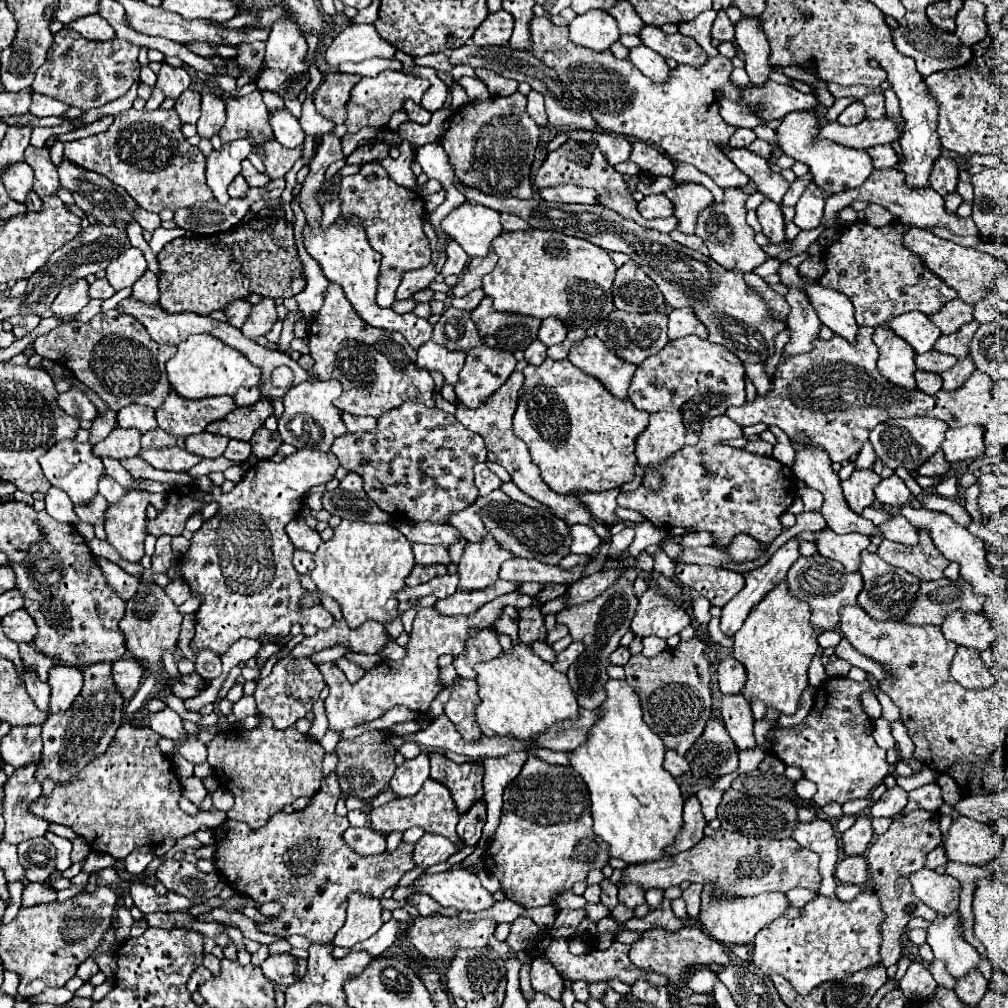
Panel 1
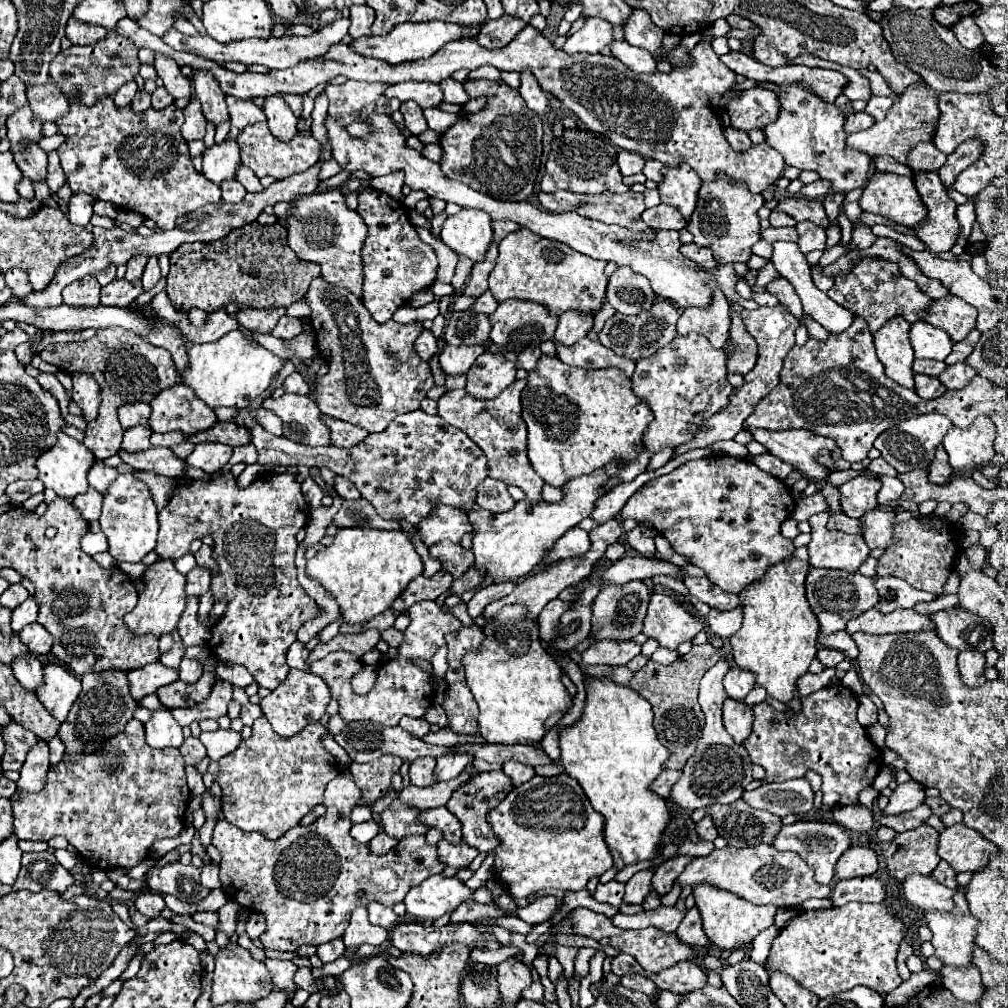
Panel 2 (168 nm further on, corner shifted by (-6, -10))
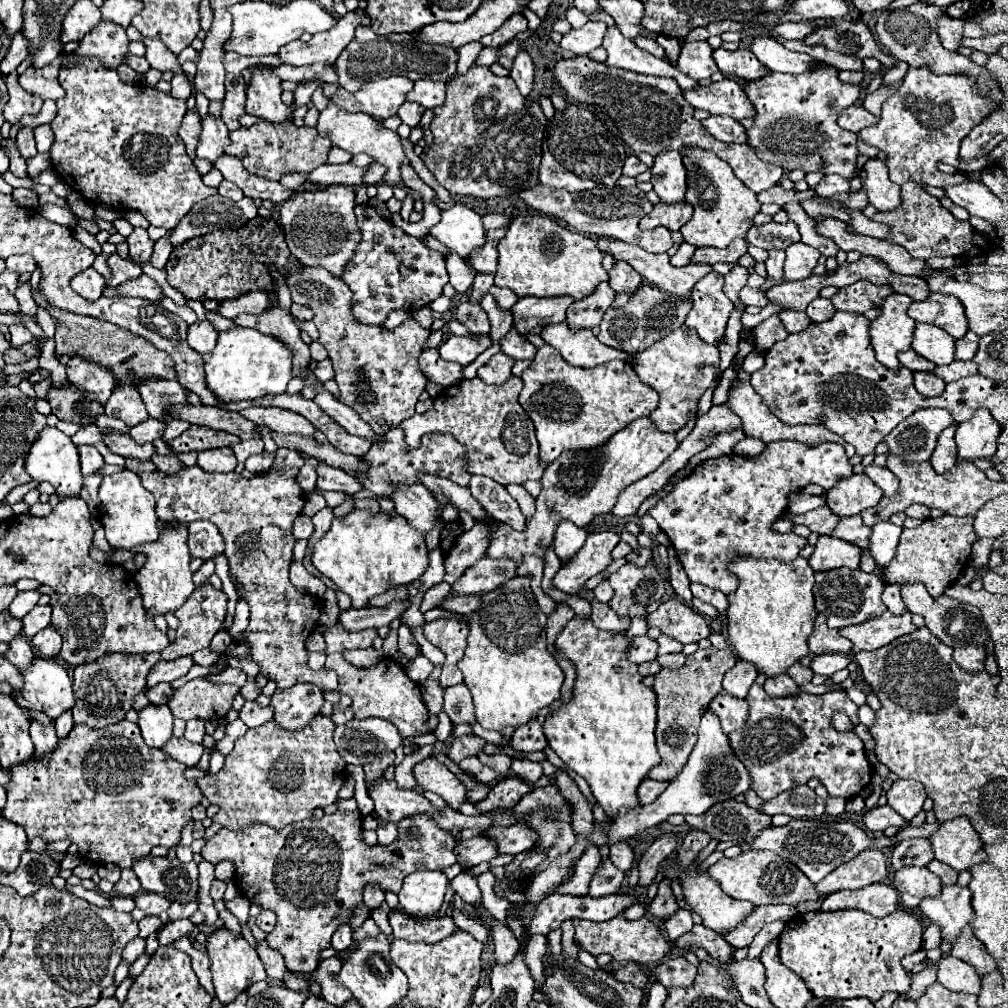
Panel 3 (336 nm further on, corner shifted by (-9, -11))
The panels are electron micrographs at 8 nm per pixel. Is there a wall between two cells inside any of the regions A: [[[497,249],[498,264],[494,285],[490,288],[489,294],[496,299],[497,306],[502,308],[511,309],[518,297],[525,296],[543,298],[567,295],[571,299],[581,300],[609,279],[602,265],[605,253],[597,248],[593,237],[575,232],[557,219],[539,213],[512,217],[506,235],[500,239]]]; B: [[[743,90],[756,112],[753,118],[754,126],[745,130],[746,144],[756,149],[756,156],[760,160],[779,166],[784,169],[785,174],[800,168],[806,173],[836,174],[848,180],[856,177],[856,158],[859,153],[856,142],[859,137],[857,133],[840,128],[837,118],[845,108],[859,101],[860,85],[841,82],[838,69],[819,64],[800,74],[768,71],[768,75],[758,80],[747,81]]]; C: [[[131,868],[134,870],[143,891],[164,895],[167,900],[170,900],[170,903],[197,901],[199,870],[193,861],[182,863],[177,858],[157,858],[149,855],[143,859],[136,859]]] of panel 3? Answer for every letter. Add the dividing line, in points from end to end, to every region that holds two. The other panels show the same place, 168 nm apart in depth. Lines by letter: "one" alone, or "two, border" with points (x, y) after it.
A: two, border (494, 285), (508, 287), (518, 296)
B: one
C: one

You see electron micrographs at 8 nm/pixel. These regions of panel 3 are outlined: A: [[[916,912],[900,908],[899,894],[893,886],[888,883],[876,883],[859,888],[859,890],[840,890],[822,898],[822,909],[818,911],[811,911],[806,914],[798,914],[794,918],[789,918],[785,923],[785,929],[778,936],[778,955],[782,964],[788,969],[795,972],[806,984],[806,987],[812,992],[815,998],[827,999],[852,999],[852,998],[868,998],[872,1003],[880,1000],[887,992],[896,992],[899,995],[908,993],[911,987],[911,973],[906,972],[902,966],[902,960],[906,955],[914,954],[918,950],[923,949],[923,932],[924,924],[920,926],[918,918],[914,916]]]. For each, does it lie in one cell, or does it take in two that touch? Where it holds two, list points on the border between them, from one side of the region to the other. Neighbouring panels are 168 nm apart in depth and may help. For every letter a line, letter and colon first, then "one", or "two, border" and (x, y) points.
A: two, border (899, 908), (881, 917), (875, 917), (857, 908), (821, 909)

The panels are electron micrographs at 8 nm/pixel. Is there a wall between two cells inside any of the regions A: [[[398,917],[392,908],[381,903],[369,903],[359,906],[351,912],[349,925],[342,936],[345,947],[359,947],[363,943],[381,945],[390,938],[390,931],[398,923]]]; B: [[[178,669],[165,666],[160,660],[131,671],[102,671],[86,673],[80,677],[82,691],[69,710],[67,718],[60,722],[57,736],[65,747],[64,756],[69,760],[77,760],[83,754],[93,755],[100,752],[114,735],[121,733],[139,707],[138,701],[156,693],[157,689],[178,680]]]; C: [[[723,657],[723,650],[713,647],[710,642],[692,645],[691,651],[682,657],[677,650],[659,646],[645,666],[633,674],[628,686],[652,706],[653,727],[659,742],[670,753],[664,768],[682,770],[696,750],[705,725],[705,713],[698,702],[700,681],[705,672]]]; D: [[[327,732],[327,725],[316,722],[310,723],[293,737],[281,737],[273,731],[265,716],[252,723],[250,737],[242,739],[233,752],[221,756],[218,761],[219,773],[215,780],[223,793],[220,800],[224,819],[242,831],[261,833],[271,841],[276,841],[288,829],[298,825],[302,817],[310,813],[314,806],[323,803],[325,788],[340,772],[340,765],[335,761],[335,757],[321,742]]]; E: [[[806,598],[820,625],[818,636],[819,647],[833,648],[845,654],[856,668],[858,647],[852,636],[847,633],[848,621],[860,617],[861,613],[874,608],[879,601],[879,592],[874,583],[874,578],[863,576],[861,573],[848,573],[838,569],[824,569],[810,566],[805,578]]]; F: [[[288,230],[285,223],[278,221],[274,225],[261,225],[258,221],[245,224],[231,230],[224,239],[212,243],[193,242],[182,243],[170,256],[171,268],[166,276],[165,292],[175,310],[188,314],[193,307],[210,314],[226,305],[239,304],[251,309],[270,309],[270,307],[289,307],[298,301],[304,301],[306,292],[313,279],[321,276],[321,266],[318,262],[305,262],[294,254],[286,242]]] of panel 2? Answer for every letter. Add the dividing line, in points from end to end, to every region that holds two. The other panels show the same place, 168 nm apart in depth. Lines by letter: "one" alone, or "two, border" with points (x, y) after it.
A: two, border (368, 906), (369, 919), (374, 924), (379, 924), (389, 931)
B: two, border (126, 672), (128, 691), (137, 702)
C: two, border (679, 655), (671, 664), (661, 664), (655, 660), (650, 660)
D: one
E: two, border (845, 630), (839, 630), (833, 634), (820, 635)
F: one

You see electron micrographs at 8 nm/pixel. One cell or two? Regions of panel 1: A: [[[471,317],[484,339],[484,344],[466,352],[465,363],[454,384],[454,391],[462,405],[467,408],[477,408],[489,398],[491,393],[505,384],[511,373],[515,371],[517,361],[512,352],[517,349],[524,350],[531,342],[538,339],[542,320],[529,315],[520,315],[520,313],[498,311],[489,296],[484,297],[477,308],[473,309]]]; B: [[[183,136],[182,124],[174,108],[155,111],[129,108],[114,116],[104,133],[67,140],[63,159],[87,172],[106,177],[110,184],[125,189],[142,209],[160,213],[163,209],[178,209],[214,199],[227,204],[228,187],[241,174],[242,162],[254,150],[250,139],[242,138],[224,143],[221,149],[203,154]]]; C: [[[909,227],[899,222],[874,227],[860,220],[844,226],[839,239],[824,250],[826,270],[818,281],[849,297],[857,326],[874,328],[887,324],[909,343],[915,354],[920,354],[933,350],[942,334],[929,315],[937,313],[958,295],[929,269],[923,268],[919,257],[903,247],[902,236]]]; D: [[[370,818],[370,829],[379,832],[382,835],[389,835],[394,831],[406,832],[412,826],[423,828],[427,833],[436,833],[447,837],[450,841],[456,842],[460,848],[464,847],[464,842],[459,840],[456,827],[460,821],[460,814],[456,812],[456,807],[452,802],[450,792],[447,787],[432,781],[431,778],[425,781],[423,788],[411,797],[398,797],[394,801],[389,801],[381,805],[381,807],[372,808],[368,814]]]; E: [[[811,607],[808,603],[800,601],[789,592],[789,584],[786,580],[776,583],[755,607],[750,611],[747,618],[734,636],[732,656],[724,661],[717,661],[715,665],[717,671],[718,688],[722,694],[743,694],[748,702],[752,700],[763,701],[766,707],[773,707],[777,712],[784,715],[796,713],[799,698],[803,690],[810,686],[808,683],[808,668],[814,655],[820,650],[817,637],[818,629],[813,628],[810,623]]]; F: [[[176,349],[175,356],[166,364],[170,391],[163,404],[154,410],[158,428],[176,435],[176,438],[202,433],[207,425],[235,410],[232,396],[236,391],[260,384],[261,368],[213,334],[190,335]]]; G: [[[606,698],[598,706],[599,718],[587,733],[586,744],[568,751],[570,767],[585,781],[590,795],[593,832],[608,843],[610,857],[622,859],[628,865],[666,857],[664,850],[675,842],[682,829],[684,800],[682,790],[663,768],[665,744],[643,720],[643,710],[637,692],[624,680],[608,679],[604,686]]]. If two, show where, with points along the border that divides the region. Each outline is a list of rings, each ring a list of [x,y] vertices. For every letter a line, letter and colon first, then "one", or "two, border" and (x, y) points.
A: two, border (484, 344), (503, 348), (511, 352)
B: two, border (206, 154), (203, 171), (206, 184), (214, 197)
C: two, border (928, 316), (919, 310), (910, 310), (893, 316), (885, 323)
D: one
E: two, border (731, 656), (734, 656), (744, 667), (746, 679), (741, 689), (742, 693)
F: two, border (171, 388), (188, 399), (201, 399), (214, 395), (231, 396)
G: one

